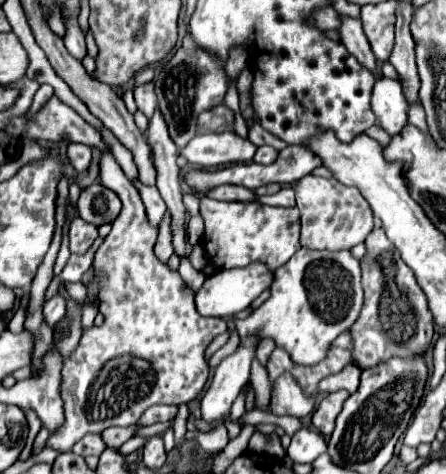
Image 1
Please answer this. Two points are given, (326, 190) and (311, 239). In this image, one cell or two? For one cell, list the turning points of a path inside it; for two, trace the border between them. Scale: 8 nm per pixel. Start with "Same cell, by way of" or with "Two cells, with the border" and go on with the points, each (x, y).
Same cell, by way of (322, 216)

